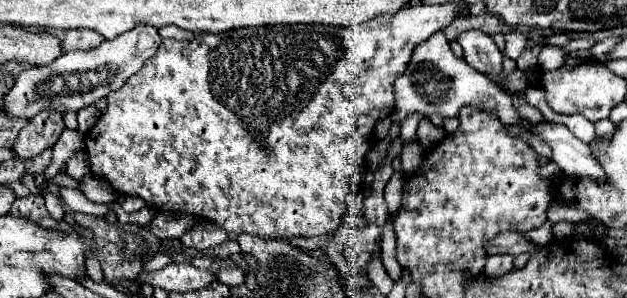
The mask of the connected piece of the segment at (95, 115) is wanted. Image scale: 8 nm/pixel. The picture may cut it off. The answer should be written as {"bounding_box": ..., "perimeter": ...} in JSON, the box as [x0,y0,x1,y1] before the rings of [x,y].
{"bounding_box":[79,107,99,133],"perimeter":[[[85,107],[85,109],[81,109],[79,111],[79,131],[81,133],[87,133],[93,125],[95,125],[95,121],[99,119],[99,109],[97,107]]]}

